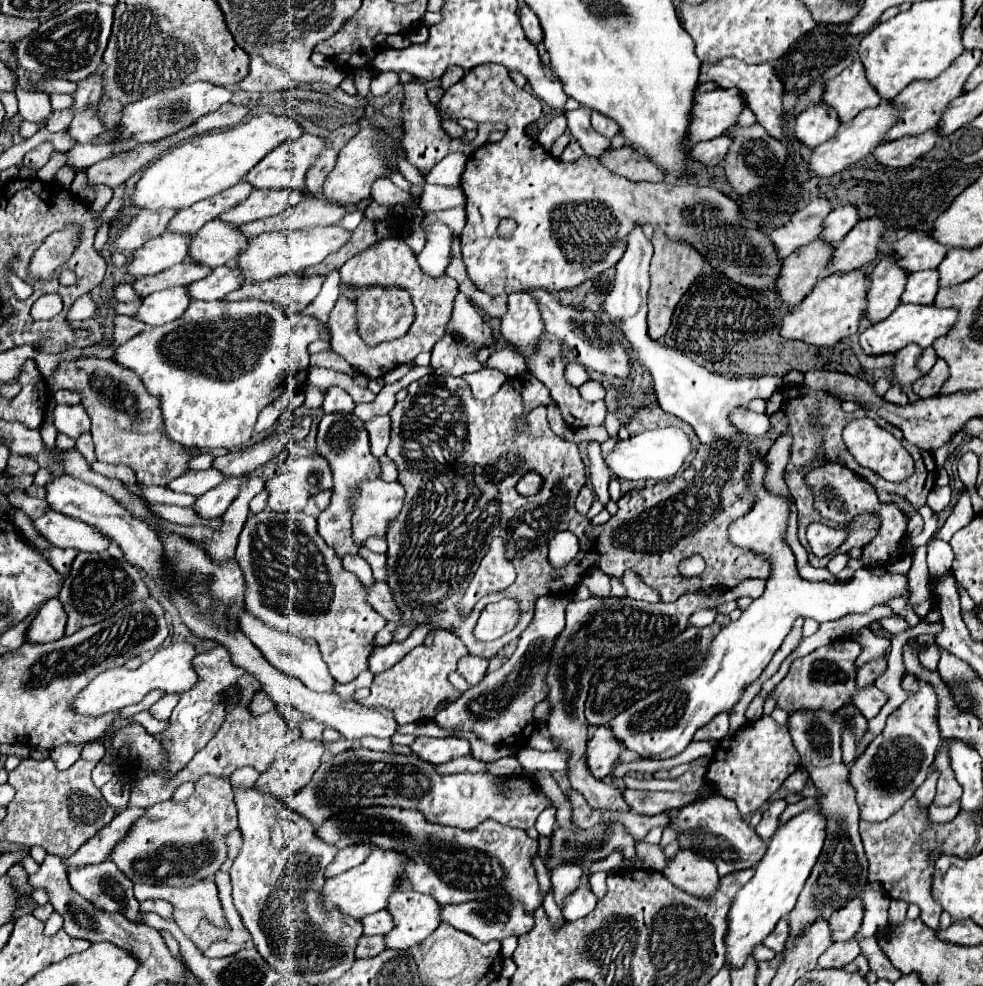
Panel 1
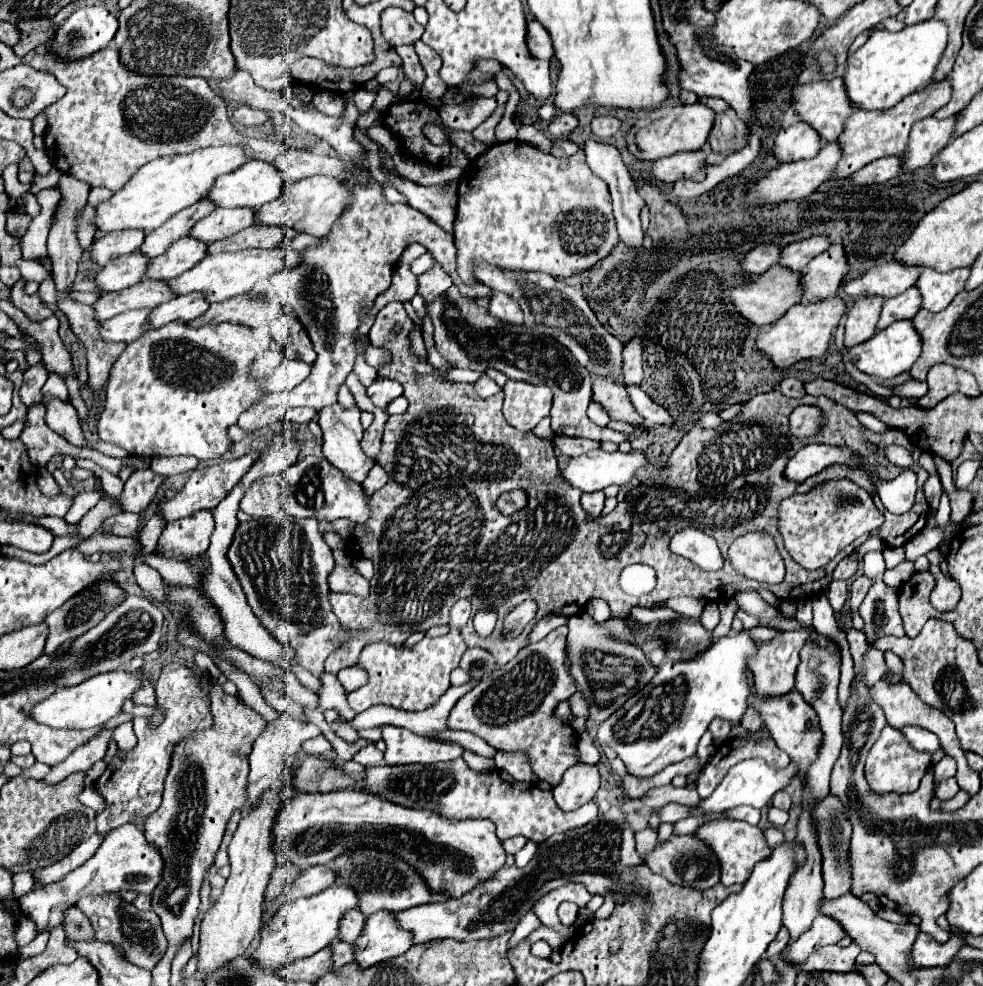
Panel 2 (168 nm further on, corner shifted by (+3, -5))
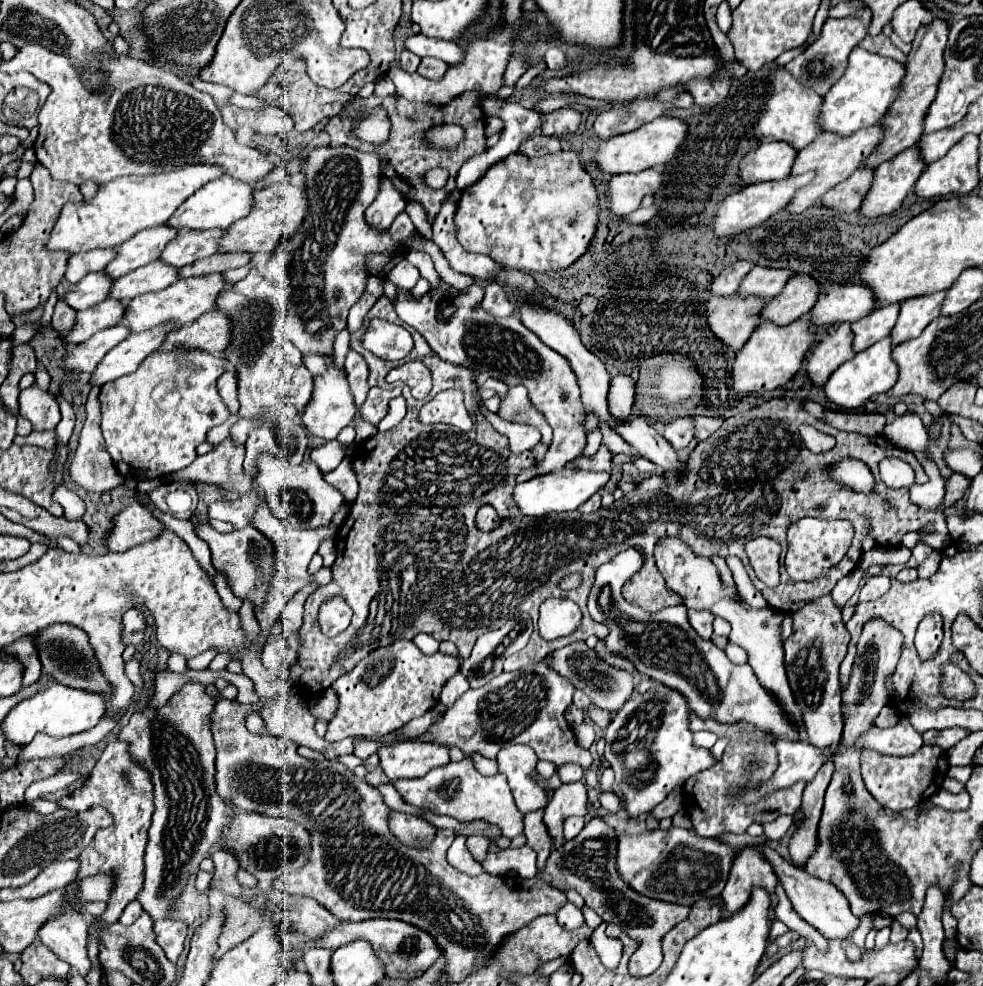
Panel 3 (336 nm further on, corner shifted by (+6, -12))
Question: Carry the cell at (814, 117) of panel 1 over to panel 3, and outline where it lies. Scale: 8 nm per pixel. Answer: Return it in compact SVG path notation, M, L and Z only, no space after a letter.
M762 141L740 161L740 179L744 185L760 181L786 179L796 159L796 151L788 143Z

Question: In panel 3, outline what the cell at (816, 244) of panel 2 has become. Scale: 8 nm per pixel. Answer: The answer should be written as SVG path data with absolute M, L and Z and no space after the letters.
M752 267L750 273L742 279L736 295L738 297L764 297L772 299L782 291L786 281L790 279L790 271L782 269L766 269L766 267Z

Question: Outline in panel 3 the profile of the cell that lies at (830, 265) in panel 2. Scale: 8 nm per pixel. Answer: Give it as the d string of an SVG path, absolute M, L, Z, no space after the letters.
M794 275L786 283L786 287L762 307L760 315L762 319L772 321L776 325L790 325L796 319L804 317L810 307L814 307L818 295L820 287L814 279L810 279L808 275Z

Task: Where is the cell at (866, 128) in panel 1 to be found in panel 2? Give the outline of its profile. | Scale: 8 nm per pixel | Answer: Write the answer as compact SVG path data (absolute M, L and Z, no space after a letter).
M825 142L823 148L819 150L819 154L815 158L809 160L797 160L797 162L789 162L789 164L779 164L777 168L773 168L769 174L765 174L747 194L747 204L755 206L755 204L775 204L775 202L783 202L783 200L799 200L799 198L807 198L811 192L815 192L825 180L831 178L833 168L837 168L837 160L841 158L841 144L837 142Z

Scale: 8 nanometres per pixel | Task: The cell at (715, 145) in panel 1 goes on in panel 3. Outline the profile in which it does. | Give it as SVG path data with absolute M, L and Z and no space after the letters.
M646 169L642 173L616 175L606 183L610 197L608 211L614 215L628 215L640 207L640 201L646 193L654 193L662 185L662 173Z

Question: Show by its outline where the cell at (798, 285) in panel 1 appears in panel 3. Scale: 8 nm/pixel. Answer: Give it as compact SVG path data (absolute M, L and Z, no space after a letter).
M714 295L706 303L708 327L718 337L718 341L738 351L762 321L760 317L762 305L766 305L766 299L760 297L742 299L738 295L732 297Z

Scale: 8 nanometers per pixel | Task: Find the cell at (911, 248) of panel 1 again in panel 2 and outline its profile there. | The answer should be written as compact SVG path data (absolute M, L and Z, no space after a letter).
M891 258L871 268L865 276L845 282L845 292L855 298L859 298L861 294L879 294L883 298L893 298L913 286L919 274L921 266L907 266Z

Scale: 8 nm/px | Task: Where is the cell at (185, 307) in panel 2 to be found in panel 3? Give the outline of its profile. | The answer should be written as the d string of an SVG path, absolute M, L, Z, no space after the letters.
M160 325L150 331L134 335L130 333L122 343L118 343L114 349L110 349L110 353L106 353L102 363L98 363L96 371L90 375L88 385L102 387L122 375L136 371L138 365L162 345L162 339L168 335L170 329L172 329L170 325Z

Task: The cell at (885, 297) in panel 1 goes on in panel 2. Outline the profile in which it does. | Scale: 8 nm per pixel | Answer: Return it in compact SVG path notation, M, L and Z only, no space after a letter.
M863 296L861 300L855 300L853 308L847 312L847 324L845 324L845 346L851 348L855 344L861 344L869 340L877 332L877 320L881 316L881 296Z

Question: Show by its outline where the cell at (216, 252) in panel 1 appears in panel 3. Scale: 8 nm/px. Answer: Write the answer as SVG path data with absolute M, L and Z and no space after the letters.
M154 261L150 265L138 267L134 271L130 271L128 275L116 279L110 287L108 297L120 299L120 301L134 299L144 293L162 291L162 289L166 289L166 285L172 285L174 281L178 281L178 269L170 267L162 261Z

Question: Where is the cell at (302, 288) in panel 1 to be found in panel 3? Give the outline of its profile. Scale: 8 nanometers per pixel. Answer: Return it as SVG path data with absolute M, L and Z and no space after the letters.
M214 309L204 313L194 323L170 331L158 351L172 351L172 349L200 349L214 355L220 355L230 343L230 321L228 317Z

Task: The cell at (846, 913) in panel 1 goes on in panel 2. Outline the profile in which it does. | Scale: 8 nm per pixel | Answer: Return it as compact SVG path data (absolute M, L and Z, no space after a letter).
M819 914L813 926L809 928L809 932L801 934L799 940L789 948L789 960L795 964L803 964L815 950L837 944L845 934L847 934L845 928L841 928L837 920L833 920L831 916Z

